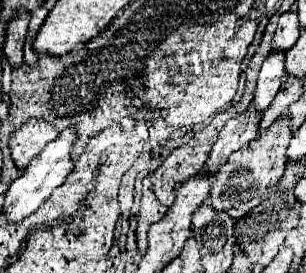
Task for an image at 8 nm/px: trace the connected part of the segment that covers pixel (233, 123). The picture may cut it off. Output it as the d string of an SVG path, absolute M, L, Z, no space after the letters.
M244 111L238 117L230 119L224 129L218 135L218 141L212 147L212 153L206 161L206 171L210 175L214 175L214 171L224 165L224 161L228 161L228 157L238 151L240 147L248 145L252 139L258 137L258 125L260 125L262 113L256 111Z

